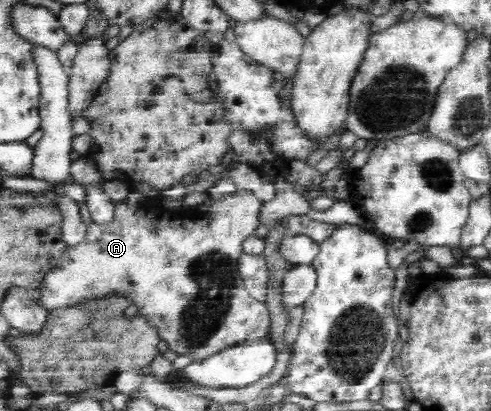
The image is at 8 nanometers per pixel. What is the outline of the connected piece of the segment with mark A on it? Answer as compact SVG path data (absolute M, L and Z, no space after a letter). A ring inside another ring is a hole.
M238 189L235 194L211 201L211 208L199 216L185 216L185 212L181 212L181 222L177 212L166 212L153 202L146 201L135 208L125 204L125 201L117 202L109 224L87 224L83 242L67 247L59 262L47 271L40 287L39 303L50 311L75 306L81 301L108 297L127 299L157 329L160 340L169 345L168 350L178 356L189 356L191 362L203 362L232 345L264 339L270 333L271 326L268 308L245 291L238 269L239 257L244 253L243 240L255 234L261 224L263 202L246 189Z

